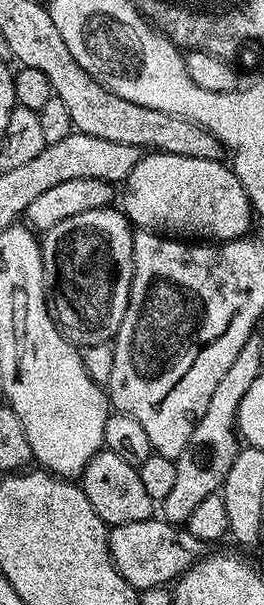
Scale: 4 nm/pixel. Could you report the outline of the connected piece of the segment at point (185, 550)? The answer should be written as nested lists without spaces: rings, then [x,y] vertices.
[[[157,516],[140,523],[124,523],[110,529],[110,554],[114,566],[133,589],[156,589],[177,582],[183,573],[207,556],[207,542],[196,539],[184,527],[170,524]]]

